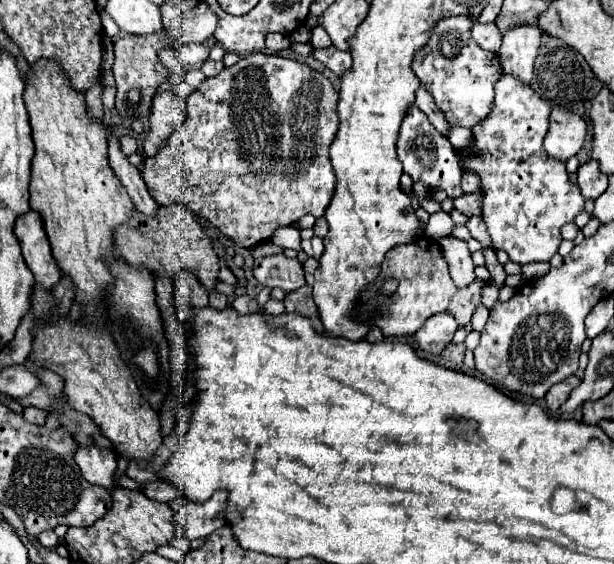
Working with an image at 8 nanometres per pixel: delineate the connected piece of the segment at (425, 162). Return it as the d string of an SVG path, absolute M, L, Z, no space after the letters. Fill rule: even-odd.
M411 106L403 124L401 124L401 134L397 140L397 154L399 162L403 164L403 172L413 178L413 182L421 180L429 188L441 188L447 192L447 196L457 198L463 194L459 180L461 180L461 166L459 166L459 156L451 142L443 138L427 120L427 116L417 108Z

